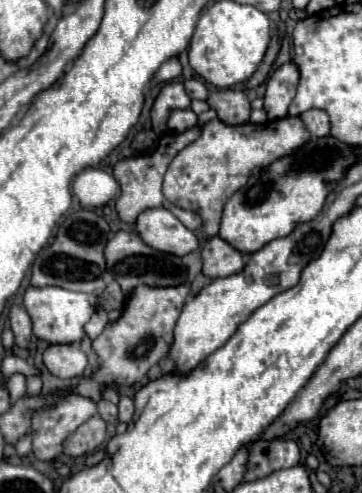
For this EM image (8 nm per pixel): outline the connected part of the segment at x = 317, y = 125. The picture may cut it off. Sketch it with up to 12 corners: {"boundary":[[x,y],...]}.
{"boundary":[[306,110],[300,118],[314,138],[330,134],[324,110]]}

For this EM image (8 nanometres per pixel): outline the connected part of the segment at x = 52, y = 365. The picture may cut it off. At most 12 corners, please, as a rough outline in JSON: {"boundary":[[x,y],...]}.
{"boundary":[[74,344],[48,346],[44,366],[62,380],[82,376],[86,354]]}

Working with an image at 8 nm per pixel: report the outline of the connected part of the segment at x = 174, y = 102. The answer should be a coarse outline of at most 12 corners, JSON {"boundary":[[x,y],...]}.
{"boundary":[[168,82],[151,109],[151,127],[167,131],[166,116],[176,108],[190,108],[182,82]]}

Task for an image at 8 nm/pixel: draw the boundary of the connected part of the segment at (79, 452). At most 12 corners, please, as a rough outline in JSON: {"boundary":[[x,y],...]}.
{"boundary":[[100,416],[86,420],[64,442],[64,454],[86,456],[106,438]]}

